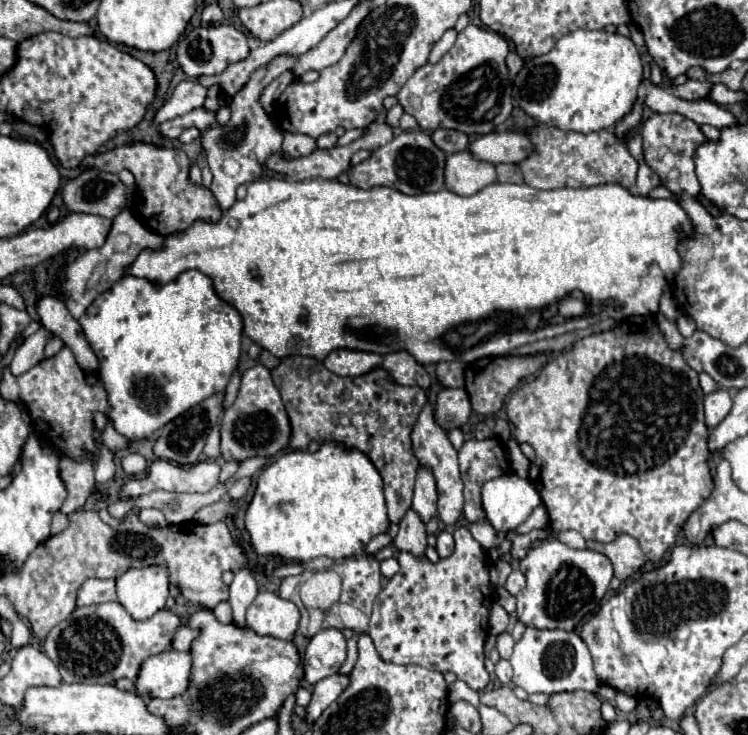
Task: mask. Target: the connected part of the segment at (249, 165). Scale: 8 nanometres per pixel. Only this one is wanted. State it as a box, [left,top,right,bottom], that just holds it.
[200,56,296,210]

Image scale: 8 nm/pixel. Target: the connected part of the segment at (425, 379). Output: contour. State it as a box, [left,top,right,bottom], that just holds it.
[382,352,430,390]

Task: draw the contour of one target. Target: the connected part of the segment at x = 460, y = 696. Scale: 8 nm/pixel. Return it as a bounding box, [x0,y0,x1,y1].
[450,680,480,706]

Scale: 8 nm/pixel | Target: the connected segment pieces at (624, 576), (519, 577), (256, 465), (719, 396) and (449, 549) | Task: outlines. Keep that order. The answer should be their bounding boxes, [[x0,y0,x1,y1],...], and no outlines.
[[586,536,646,580],[504,570,526,596],[234,458,264,478],[704,390,732,428],[436,532,454,558]]

